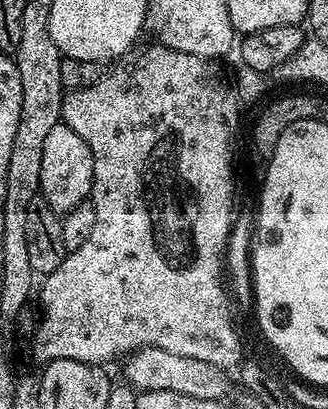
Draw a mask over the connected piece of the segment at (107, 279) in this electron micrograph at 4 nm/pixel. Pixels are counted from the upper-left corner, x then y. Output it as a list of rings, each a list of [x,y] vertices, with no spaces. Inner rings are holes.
[[[136,44],[132,49],[118,58],[104,72],[93,87],[81,87],[70,90],[63,98],[62,124],[73,127],[89,147],[93,155],[93,187],[89,203],[95,208],[95,226],[89,239],[81,247],[70,250],[66,259],[57,267],[57,271],[46,274],[37,289],[39,305],[43,308],[43,318],[35,329],[35,338],[31,341],[31,353],[39,363],[57,359],[77,359],[90,365],[103,365],[107,361],[118,362],[137,349],[160,349],[173,355],[185,355],[186,358],[201,359],[213,363],[217,368],[231,371],[244,360],[243,341],[235,330],[235,317],[231,314],[231,305],[227,302],[225,292],[225,258],[227,241],[235,227],[235,104],[226,90],[214,89],[205,81],[207,72],[202,70],[199,61],[185,57],[167,45]]]

